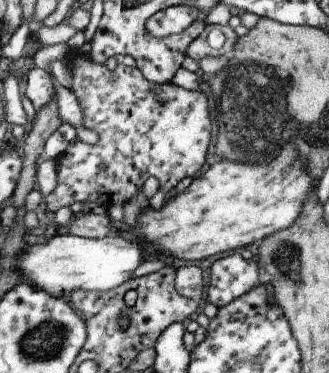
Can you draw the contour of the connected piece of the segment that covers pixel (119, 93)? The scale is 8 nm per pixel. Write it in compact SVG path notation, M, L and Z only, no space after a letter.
M68 48L68 58L66 58L66 60L69 61L72 69L72 86L70 90L79 100L79 106L83 112L83 126L88 128L88 130L94 130L94 132L98 134L98 142L94 145L87 144L76 136L68 143L63 154L58 156L58 161L56 163L57 183L55 189L46 196L47 209L55 213L57 210L60 210L60 208L64 208L64 206L71 207L76 203L99 202L106 208L106 210L108 210L108 208L115 202L124 203L129 201L134 194L142 191L144 182L146 182L146 179L150 178L150 176L158 178L160 181L159 188L163 190L166 197L171 196L175 192L176 185L182 178L186 178L186 176L196 176L198 170L200 170L200 168L204 166L204 162L206 162L206 152L208 152L208 146L210 146L210 134L212 134L210 118L208 117L208 98L200 90L189 91L173 82L165 83L164 85L150 82L149 80L146 80L146 77L138 67L129 67L121 63L116 67L115 71L112 71L108 69L105 64L92 61L90 54L87 57L79 55L80 51L80 49L73 51Z

